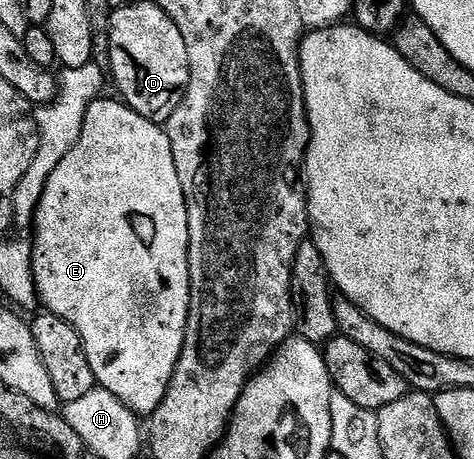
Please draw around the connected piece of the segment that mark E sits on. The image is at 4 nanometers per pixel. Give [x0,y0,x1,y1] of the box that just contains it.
[32,96,190,416]

